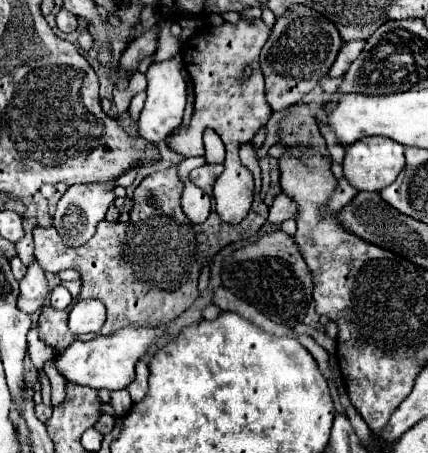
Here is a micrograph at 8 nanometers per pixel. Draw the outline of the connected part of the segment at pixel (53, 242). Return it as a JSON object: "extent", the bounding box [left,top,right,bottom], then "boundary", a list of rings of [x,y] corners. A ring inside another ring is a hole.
{"extent":[35,144,267,354],"boundary":[[[251,144],[241,146],[241,160],[251,160],[251,172],[255,178],[255,198],[253,208],[245,220],[237,226],[225,224],[219,220],[215,210],[203,224],[193,224],[181,208],[181,192],[185,182],[179,178],[179,166],[169,166],[159,172],[149,174],[141,180],[133,194],[133,208],[129,212],[129,222],[99,222],[95,236],[79,246],[65,246],[55,228],[35,228],[35,258],[45,272],[61,272],[65,268],[75,268],[81,274],[83,288],[79,298],[97,298],[107,308],[107,320],[97,334],[75,336],[67,328],[67,318],[51,318],[51,308],[43,308],[39,316],[39,338],[49,344],[57,354],[69,348],[75,340],[91,340],[95,336],[111,334],[127,324],[155,324],[171,322],[183,314],[199,296],[197,282],[199,274],[207,264],[213,264],[213,258],[221,248],[249,240],[259,234],[267,220],[267,204],[263,204],[261,192],[261,170],[259,160]],[[147,192],[153,192],[153,200],[147,198]]]}

